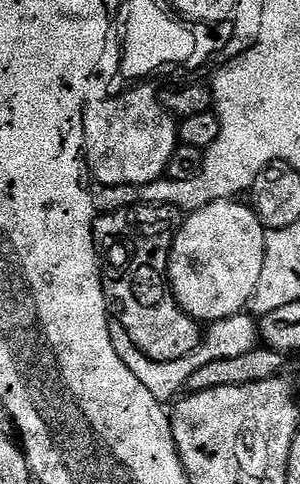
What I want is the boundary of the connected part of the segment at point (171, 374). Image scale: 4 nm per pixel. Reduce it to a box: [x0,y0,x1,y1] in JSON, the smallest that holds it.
[109,313,260,401]

